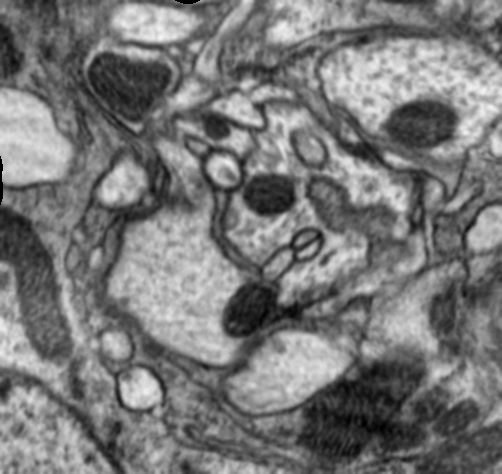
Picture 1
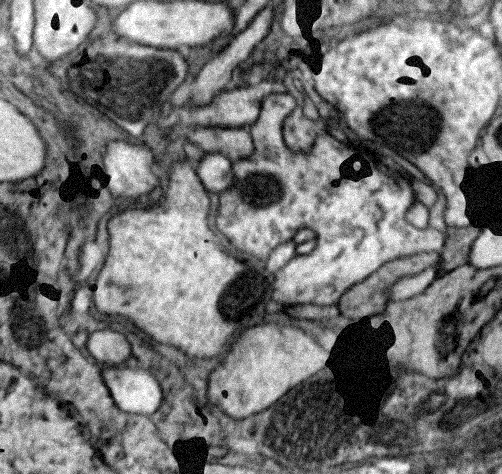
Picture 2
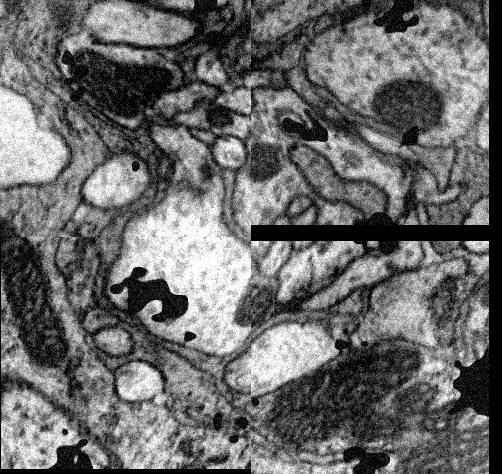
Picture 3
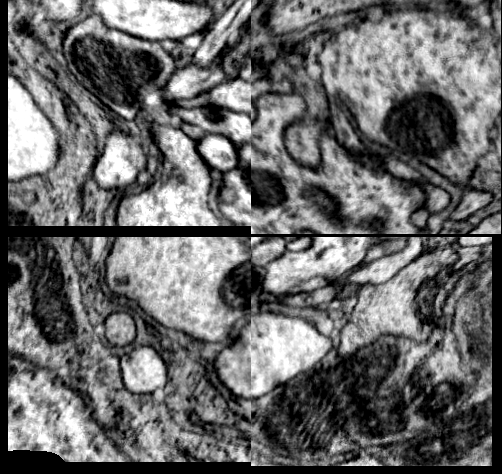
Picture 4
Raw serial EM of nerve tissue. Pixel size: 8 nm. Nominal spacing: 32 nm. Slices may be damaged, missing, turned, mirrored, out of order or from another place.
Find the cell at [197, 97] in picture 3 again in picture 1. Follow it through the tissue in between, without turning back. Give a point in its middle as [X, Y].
[192, 92]

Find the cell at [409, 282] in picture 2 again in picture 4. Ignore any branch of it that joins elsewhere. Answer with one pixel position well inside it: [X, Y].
[379, 271]

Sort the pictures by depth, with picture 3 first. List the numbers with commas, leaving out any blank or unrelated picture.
3, 1, 4, 2

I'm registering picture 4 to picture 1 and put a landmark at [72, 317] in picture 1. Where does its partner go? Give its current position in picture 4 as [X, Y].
[81, 305]

